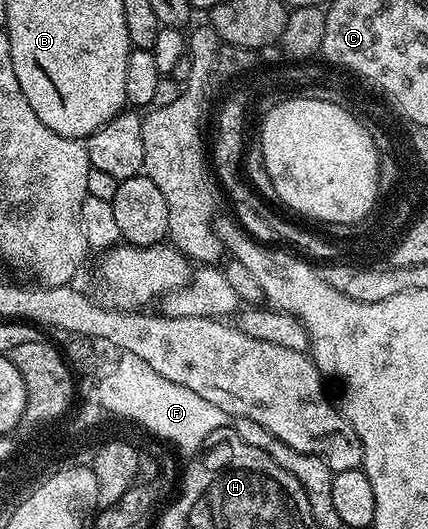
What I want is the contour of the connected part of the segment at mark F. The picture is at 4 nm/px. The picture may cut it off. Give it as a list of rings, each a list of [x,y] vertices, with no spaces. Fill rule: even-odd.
[[[121,353],[119,357],[116,366],[108,370],[111,377],[104,382],[104,403],[112,410],[148,423],[157,439],[165,438],[165,443],[179,442],[188,450],[199,451],[210,432],[229,425],[229,415],[217,405],[210,404],[210,400],[202,400],[198,392],[190,392],[190,388],[174,384],[166,380],[166,376],[158,376],[158,372],[138,356]]]

